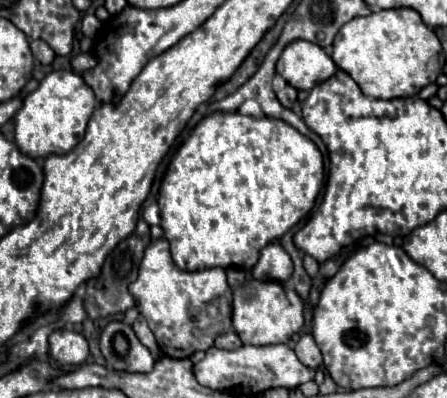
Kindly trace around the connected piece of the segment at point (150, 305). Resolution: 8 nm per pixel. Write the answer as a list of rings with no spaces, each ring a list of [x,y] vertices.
[[[165,238],[153,240],[145,250],[137,280],[129,286],[137,300],[139,312],[147,318],[149,328],[157,336],[157,344],[169,358],[189,358],[199,350],[209,350],[219,334],[231,330],[231,288],[223,268],[207,268],[199,272],[179,270],[169,252]]]

